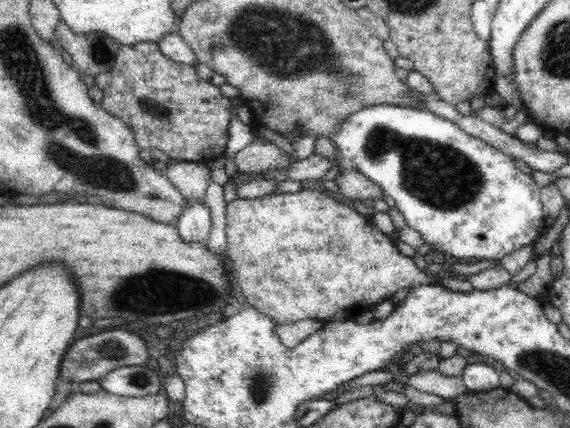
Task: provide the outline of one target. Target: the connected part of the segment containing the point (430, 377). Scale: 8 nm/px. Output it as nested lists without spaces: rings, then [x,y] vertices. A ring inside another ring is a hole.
[[[437,370],[430,372],[423,371],[422,373],[411,375],[407,384],[422,393],[439,395],[447,401],[454,401],[457,397],[468,392],[462,377],[448,378],[440,374]]]

